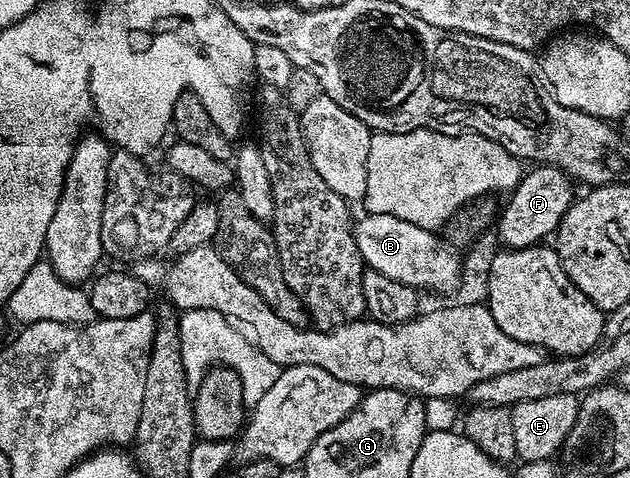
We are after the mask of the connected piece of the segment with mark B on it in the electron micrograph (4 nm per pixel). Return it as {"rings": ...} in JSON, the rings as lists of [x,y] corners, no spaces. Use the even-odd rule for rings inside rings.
{"rings":[[[366,213],[353,226],[355,242],[359,245],[362,262],[388,279],[407,284],[413,289],[453,292],[461,280],[458,254],[448,243],[437,238],[434,231],[419,228],[407,220],[386,213]]]}

